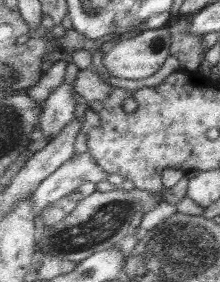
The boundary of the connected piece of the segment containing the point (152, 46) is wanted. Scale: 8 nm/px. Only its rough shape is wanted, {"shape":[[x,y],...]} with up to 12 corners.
{"shape":[[168,26],[113,43],[102,64],[112,76],[138,80],[169,55]]}

